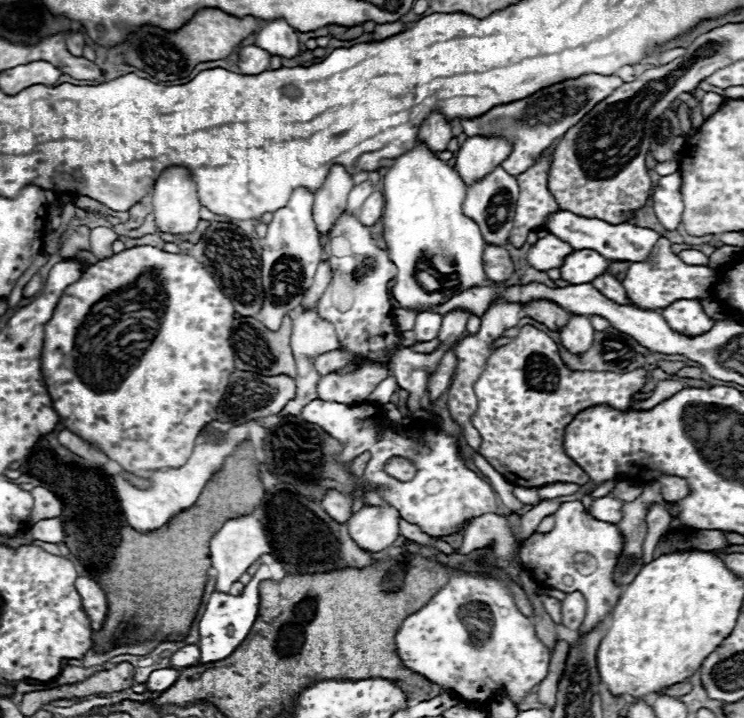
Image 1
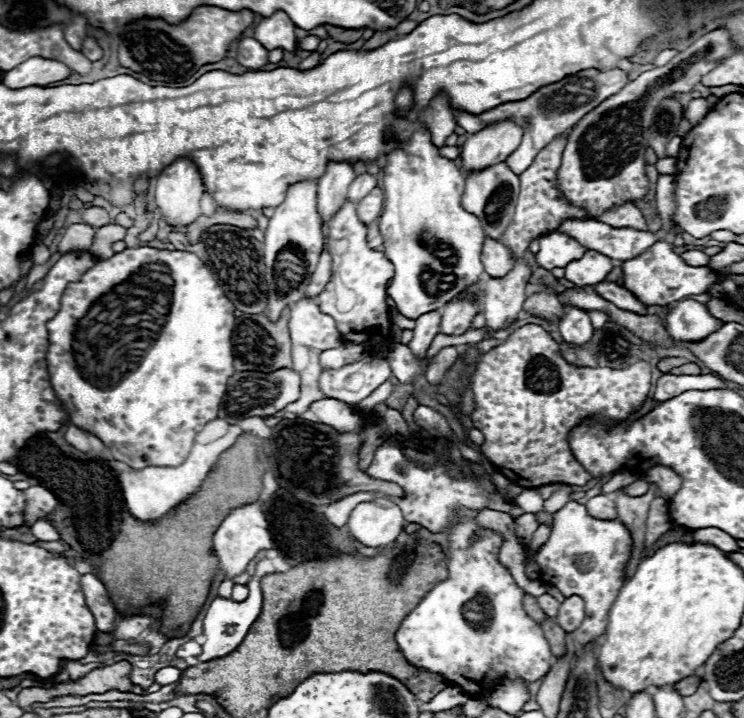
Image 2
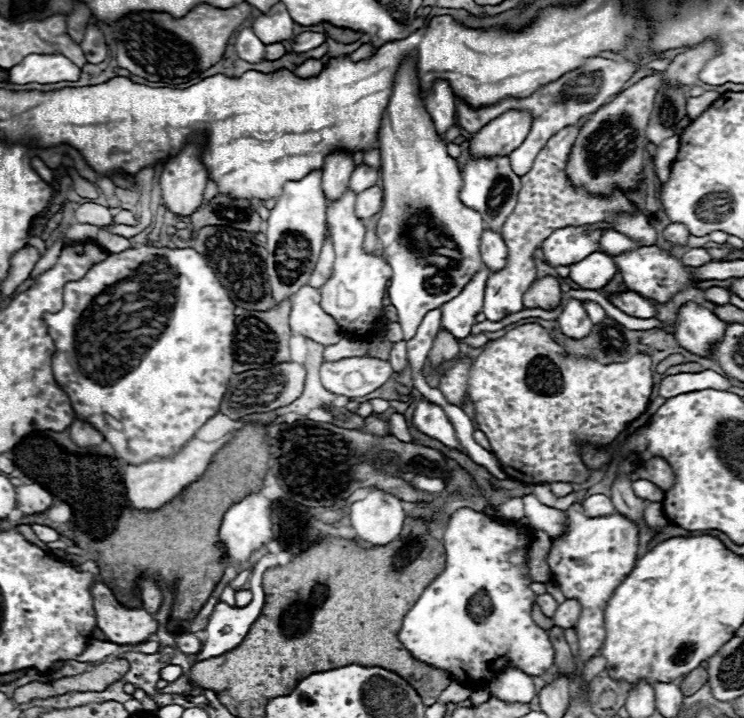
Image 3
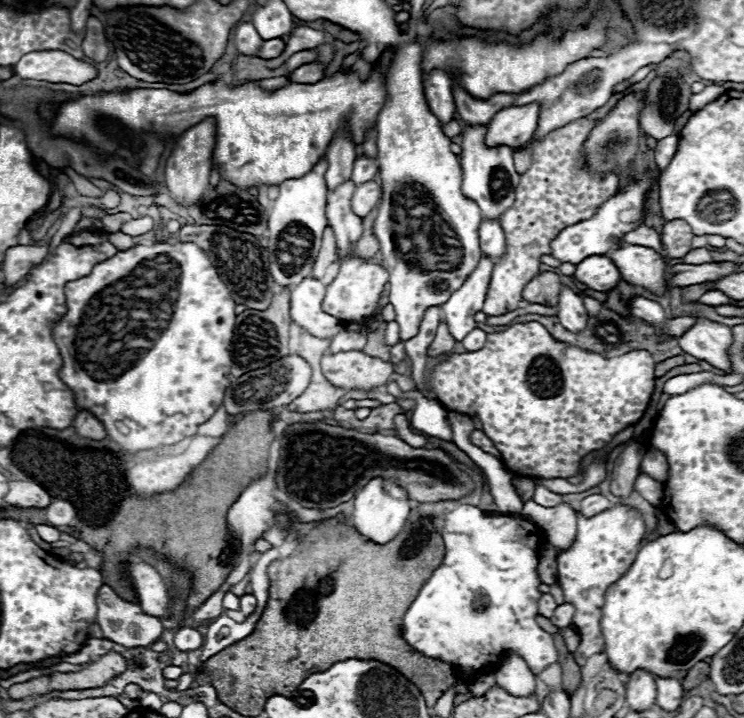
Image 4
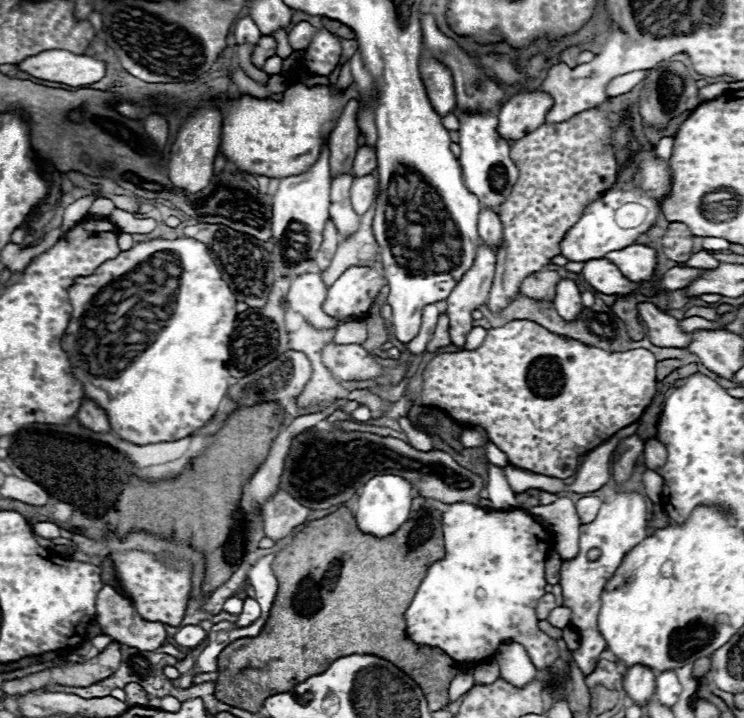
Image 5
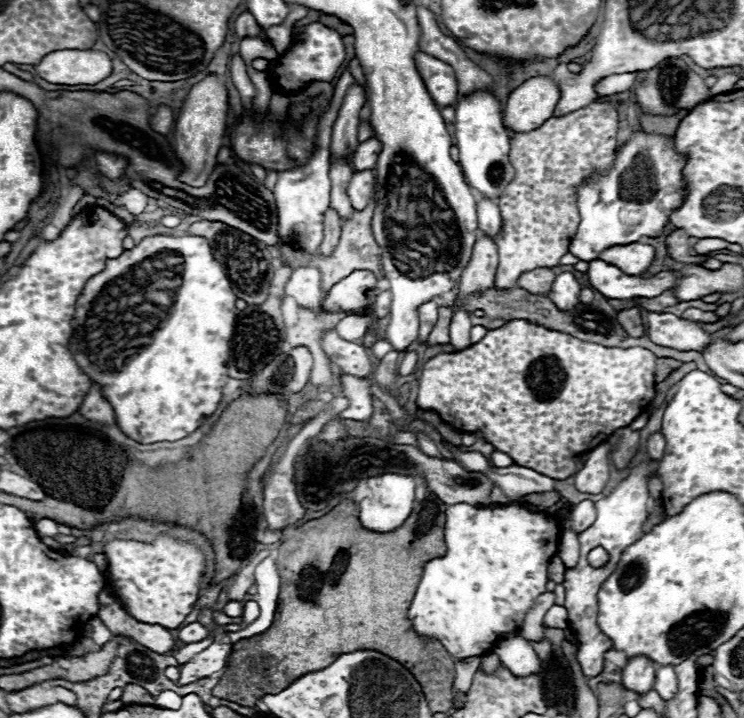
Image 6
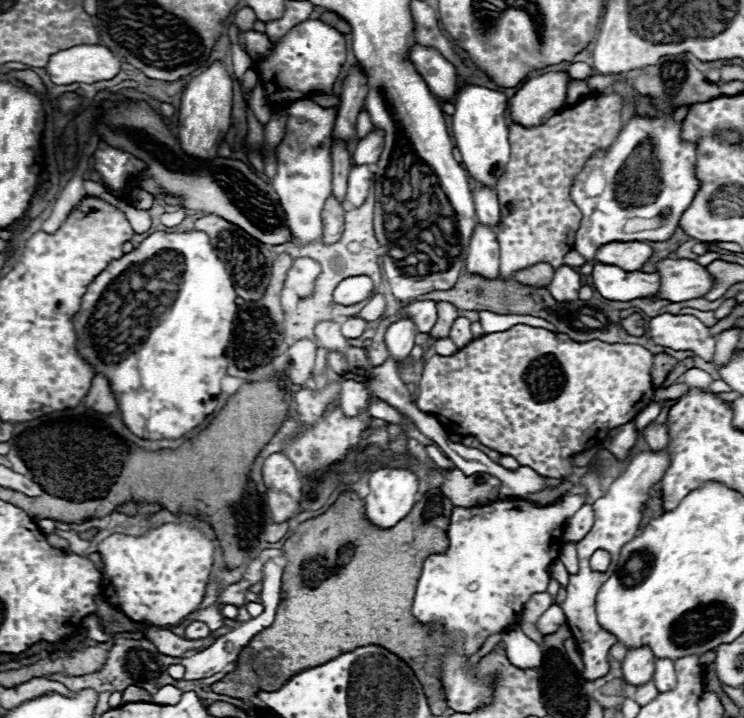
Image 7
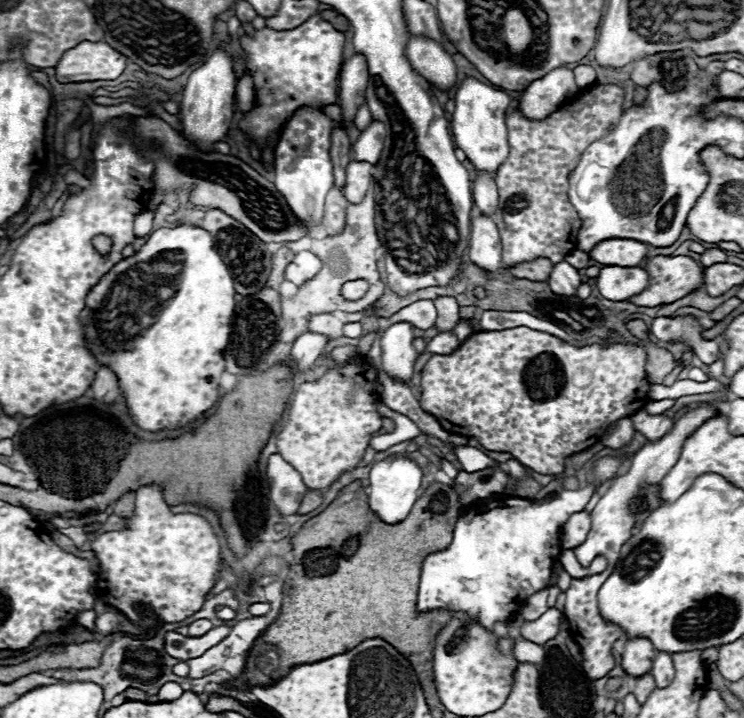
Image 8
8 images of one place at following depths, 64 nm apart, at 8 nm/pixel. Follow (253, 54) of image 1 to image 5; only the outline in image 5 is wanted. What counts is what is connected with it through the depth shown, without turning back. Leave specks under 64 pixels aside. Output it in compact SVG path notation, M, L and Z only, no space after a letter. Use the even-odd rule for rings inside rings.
M244 16L236 22L236 28L234 28L234 36L236 36L236 42L238 44L258 44L260 40L260 30L258 26L254 24L254 20L250 16Z

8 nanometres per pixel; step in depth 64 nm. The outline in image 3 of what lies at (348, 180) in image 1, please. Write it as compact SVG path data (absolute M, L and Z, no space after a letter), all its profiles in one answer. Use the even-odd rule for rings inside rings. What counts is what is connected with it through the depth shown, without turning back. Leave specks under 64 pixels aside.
M334 150L326 156L326 164L322 172L322 190L326 190L326 200L340 198L342 190L348 188L352 172L354 172L352 152Z

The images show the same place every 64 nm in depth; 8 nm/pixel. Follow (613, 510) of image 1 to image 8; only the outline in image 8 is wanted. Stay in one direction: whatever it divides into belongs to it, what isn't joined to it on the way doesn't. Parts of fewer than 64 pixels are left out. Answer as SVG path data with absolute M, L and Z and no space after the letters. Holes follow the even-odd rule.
M586 510L572 514L568 522L562 526L562 548L576 548L586 540L590 530L590 514Z

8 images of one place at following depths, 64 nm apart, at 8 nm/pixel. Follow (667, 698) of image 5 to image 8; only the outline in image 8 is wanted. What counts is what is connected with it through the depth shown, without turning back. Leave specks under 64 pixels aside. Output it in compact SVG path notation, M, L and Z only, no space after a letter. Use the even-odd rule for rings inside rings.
M656 652L654 660L652 660L650 674L656 680L656 686L668 686L672 682L672 678L674 678L674 664L672 664L670 654Z

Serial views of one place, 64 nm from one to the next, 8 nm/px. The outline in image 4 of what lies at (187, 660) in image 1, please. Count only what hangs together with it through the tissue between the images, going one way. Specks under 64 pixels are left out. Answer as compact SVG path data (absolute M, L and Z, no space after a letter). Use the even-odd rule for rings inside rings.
M182 628L182 630L178 630L176 636L174 636L176 648L178 648L178 650L186 650L186 652L200 648L200 646L202 646L202 640L204 640L204 636L202 636L202 632L198 632L196 628Z

